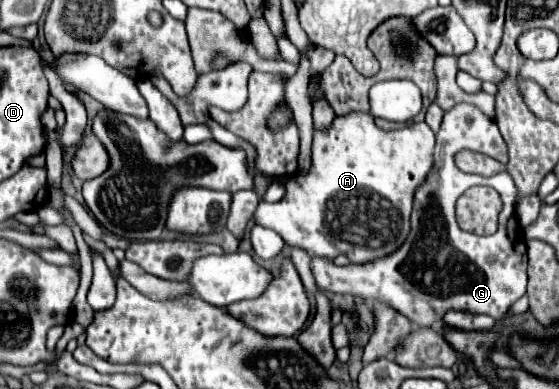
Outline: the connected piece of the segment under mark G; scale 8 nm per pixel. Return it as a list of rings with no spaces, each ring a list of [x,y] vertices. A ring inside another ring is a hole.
[[[466,103],[446,111],[436,133],[436,145],[432,153],[434,165],[414,193],[412,227],[406,241],[388,257],[362,265],[338,267],[324,257],[312,257],[312,273],[318,287],[352,297],[360,295],[368,301],[382,301],[420,327],[438,325],[444,313],[450,309],[466,311],[470,315],[490,315],[492,319],[506,319],[512,303],[516,303],[526,293],[528,281],[526,257],[516,247],[524,245],[514,207],[518,189],[506,171],[492,177],[462,173],[454,165],[454,153],[462,149],[482,151],[500,163],[508,163],[506,143],[494,121],[490,121],[474,105]],[[478,183],[494,187],[502,195],[504,203],[498,219],[498,231],[488,237],[462,231],[454,215],[458,197]]]

